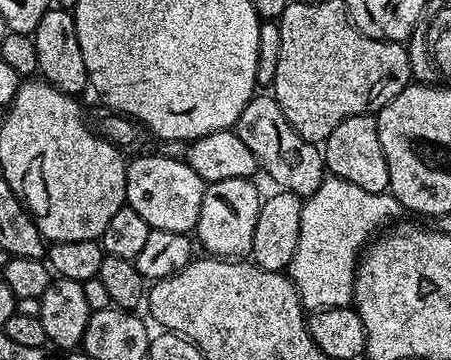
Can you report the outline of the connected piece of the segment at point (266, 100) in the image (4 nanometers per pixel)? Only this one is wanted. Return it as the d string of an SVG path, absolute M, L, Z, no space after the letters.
M256 94L240 114L236 131L240 142L244 142L244 146L248 146L252 154L256 154L259 169L263 173L266 171L278 183L275 185L279 189L303 198L320 190L320 182L328 175L322 149L319 145L300 138L300 134L292 130L292 122L284 118L284 110L280 110L273 95Z

